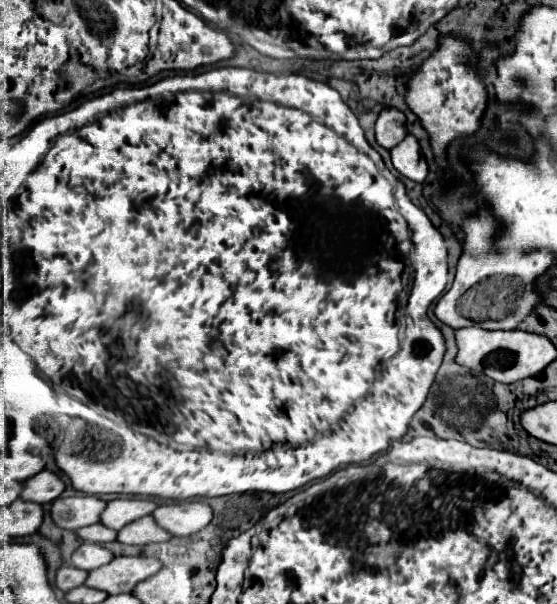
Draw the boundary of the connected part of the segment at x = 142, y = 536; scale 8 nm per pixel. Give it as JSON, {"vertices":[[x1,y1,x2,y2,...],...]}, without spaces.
{"vertices":[[143,516,131,524,127,524,125,528,121,528,117,532,117,540,121,544,151,544,151,542,165,542,171,536,167,532,161,532,161,528,155,524,155,520,151,516]]}

